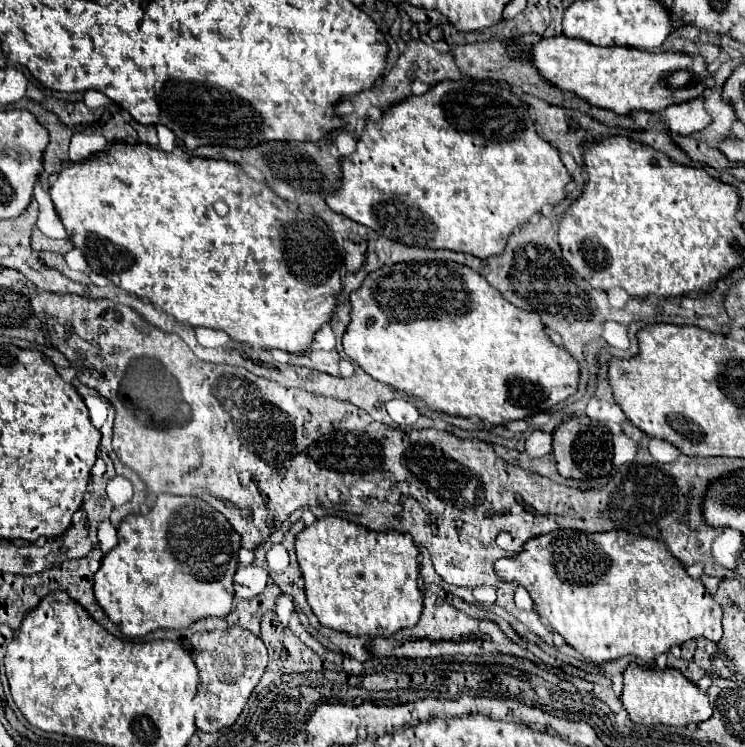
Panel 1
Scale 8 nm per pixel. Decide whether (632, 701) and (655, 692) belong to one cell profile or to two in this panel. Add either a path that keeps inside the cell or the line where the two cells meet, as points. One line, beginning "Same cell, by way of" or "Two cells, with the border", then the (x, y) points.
Same cell, by way of (643, 702)

